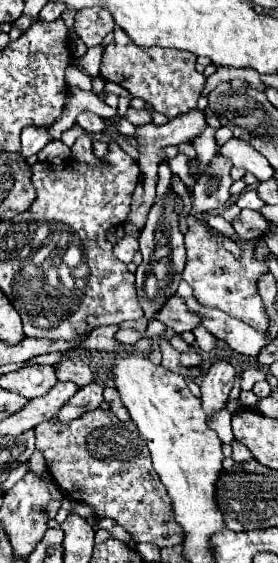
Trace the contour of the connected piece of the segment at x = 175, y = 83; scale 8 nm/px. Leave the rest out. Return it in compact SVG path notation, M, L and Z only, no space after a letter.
M113 29L113 41L103 51L101 77L113 81L127 89L133 97L145 99L155 111L171 117L187 109L197 107L197 99L205 87L205 75L195 71L197 57L179 49L159 49L159 47L139 47L135 45L123 29Z

